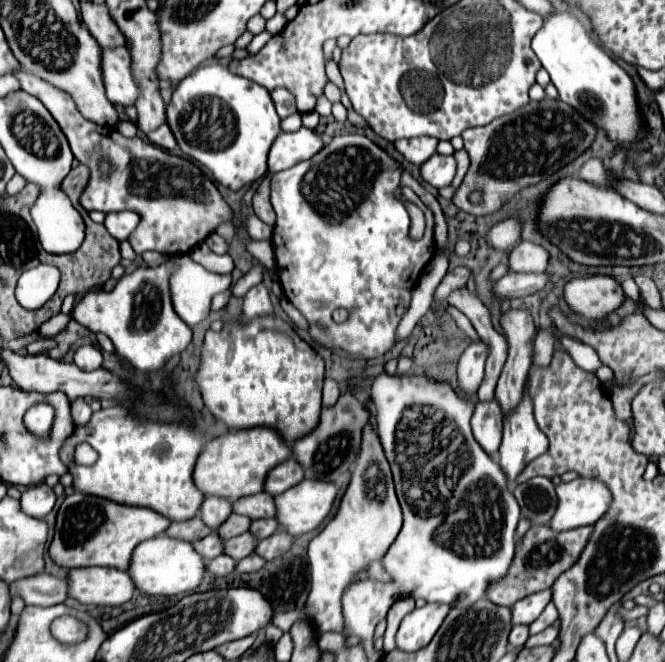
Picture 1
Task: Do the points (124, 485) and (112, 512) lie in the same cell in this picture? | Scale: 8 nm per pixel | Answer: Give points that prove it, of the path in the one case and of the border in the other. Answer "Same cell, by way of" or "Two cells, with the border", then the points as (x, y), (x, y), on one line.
Two cells, with the border (76, 492), (109, 499), (116, 503), (128, 504), (129, 506), (145, 507), (162, 514), (170, 519), (171, 522)

